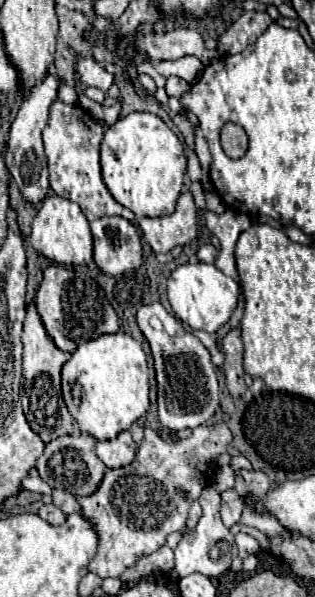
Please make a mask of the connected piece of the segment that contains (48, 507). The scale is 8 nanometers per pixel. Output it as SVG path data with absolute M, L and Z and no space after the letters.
M43 504L37 514L39 514L43 520L47 520L49 524L53 524L53 526L65 522L65 514L63 514L55 504Z

